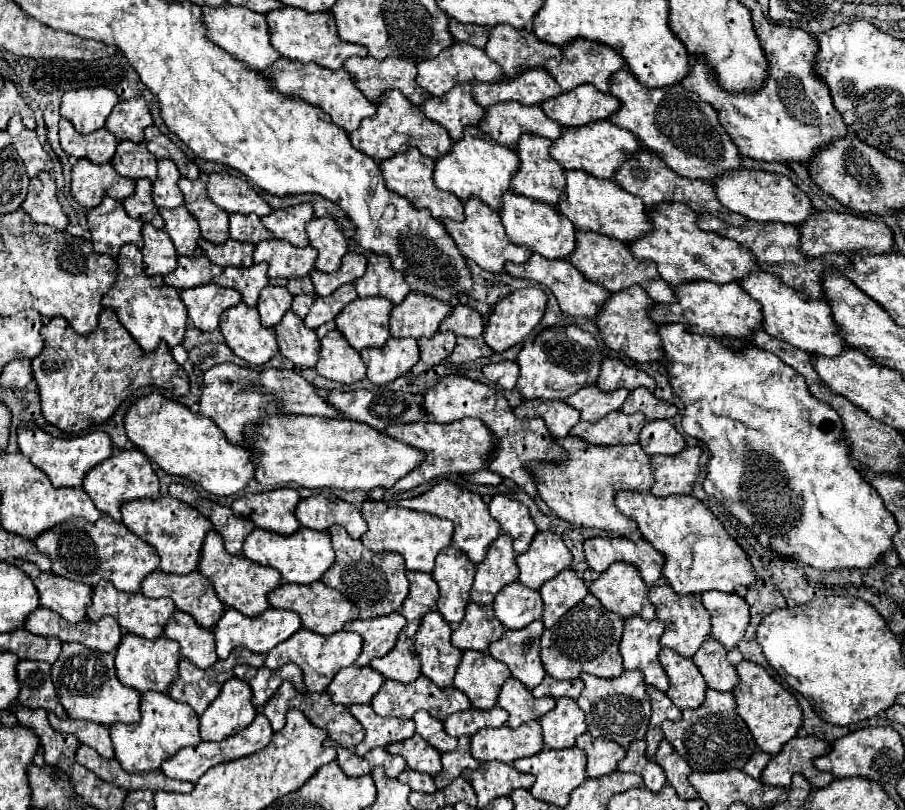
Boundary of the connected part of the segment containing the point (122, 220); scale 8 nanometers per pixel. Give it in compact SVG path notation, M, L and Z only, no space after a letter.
M104 197L102 203L88 211L88 225L96 253L116 257L120 247L134 243L142 247L142 221L126 215L122 201Z

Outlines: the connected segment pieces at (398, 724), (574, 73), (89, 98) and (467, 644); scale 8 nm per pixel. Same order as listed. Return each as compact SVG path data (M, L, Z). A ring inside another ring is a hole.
M352 705L350 713L366 729L364 741L354 749L356 755L364 755L374 747L386 747L390 743L396 743L396 741L402 741L402 739L408 739L410 735L414 735L412 719L376 715L370 705Z
M576 39L576 43L570 43L562 49L562 61L556 61L556 59L548 59L544 69L556 79L556 83L564 89L564 91L570 91L578 85L584 85L584 83L590 83L594 85L598 91L604 91L608 93L610 91L610 77L620 71L624 67L624 59L612 49L612 47L606 47L602 43L590 43L586 39Z
M108 87L66 91L62 97L60 113L74 125L76 131L92 133L104 127L106 117L118 101L118 95Z
M470 601L466 607L466 617L454 627L452 645L462 651L488 651L488 645L498 641L502 633L504 625L496 619L492 605L478 605Z

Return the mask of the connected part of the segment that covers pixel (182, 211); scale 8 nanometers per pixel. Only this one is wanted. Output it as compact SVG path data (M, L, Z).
M186 207L178 209L160 209L164 219L164 229L172 237L178 255L194 255L200 239L200 227L194 215Z

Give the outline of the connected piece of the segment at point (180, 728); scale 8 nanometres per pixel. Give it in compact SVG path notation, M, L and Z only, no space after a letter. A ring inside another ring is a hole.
M142 693L140 715L140 723L114 723L114 727L110 727L116 761L128 773L160 769L162 761L172 757L178 749L196 745L200 741L198 715L192 711L192 707L186 707L186 703L170 699L166 693Z

